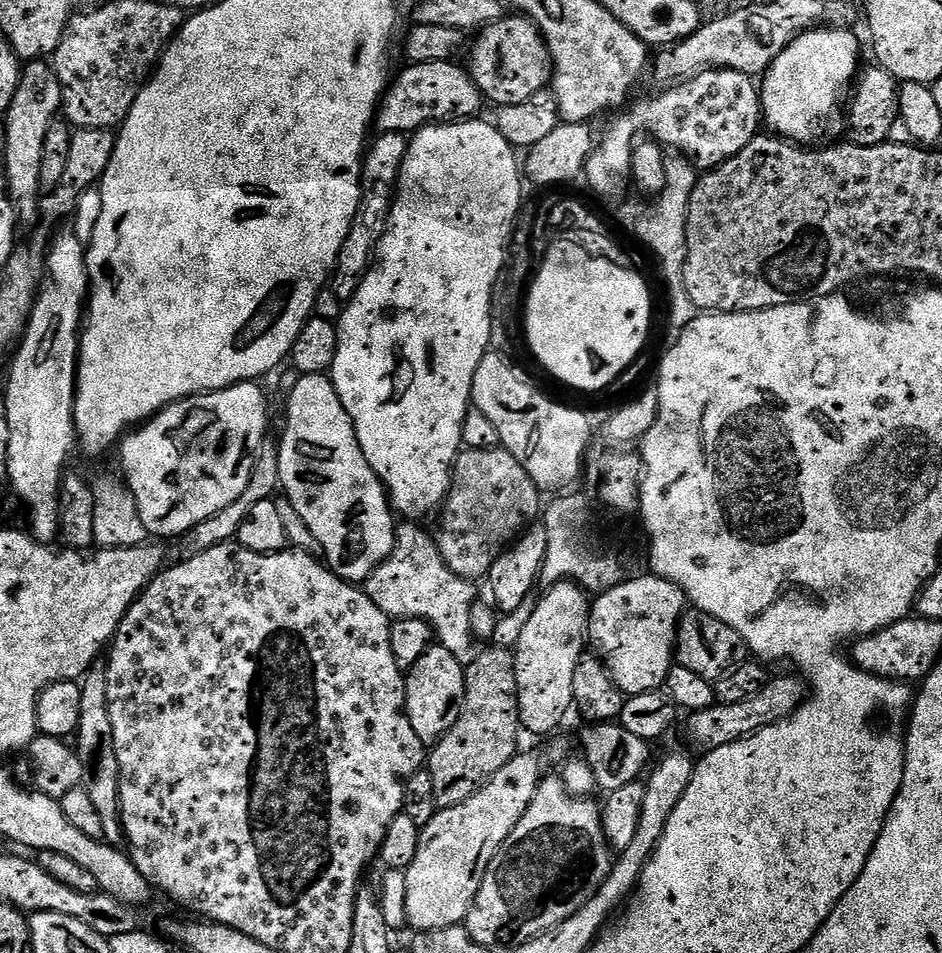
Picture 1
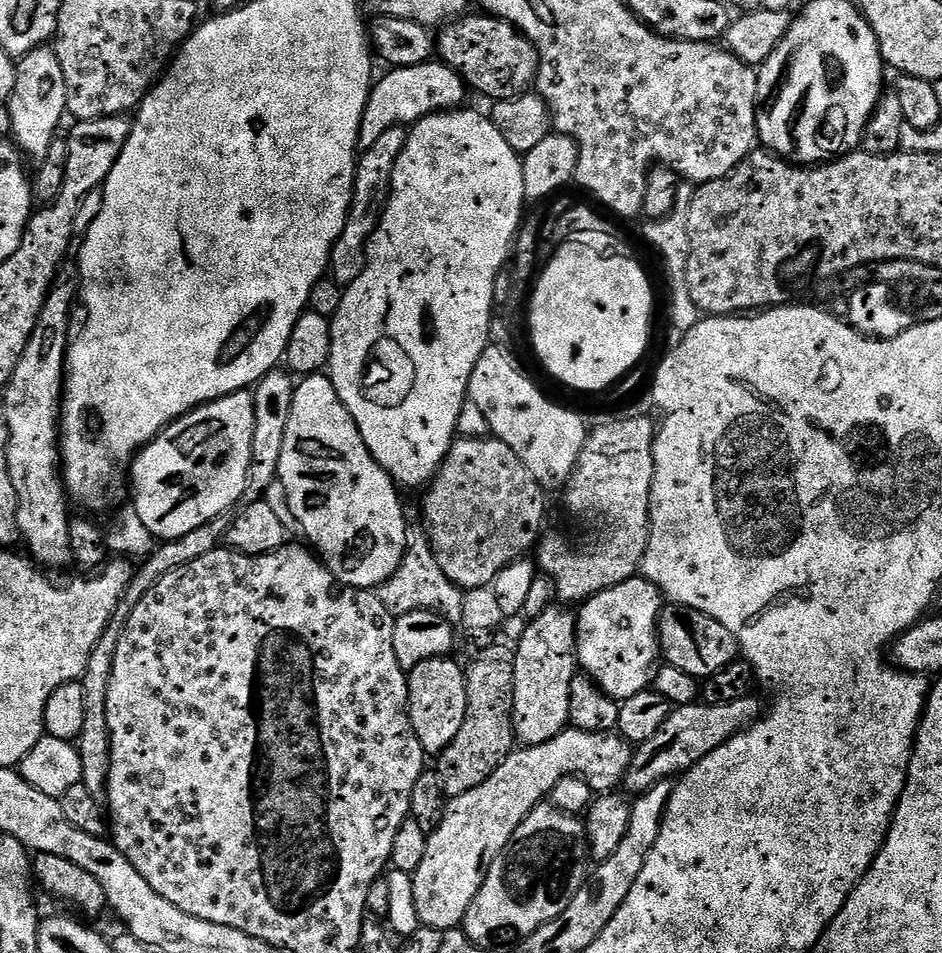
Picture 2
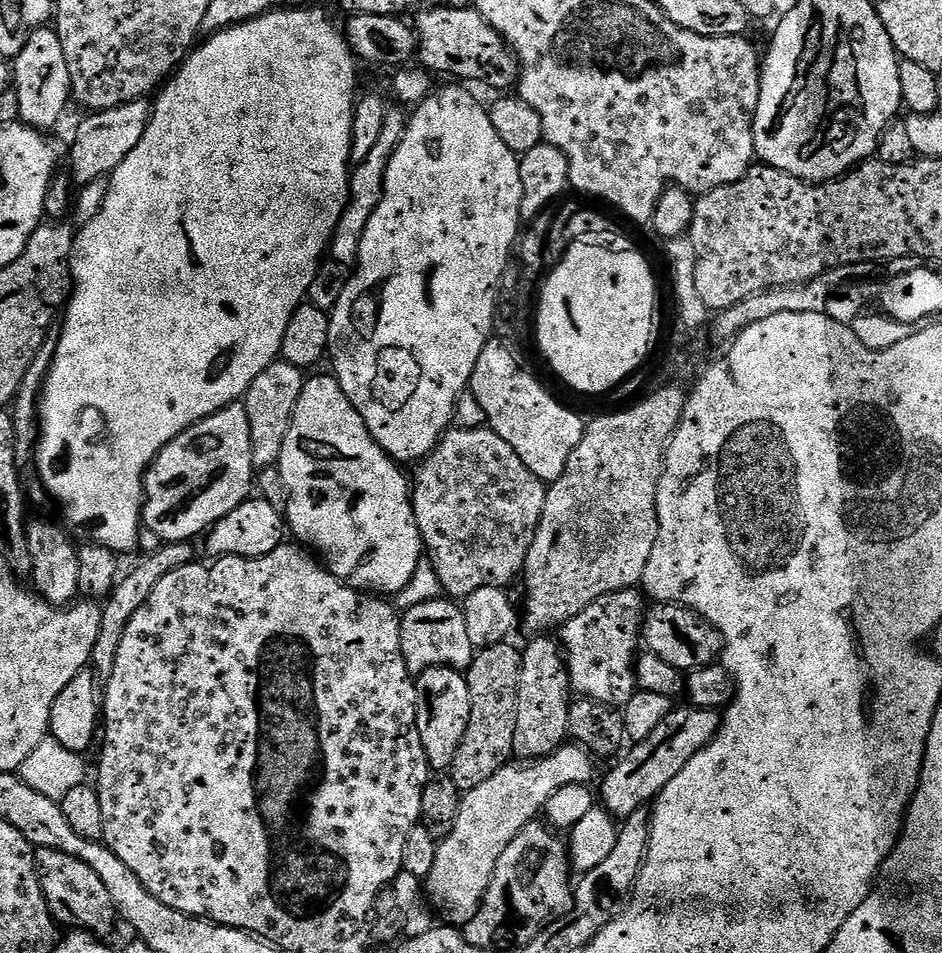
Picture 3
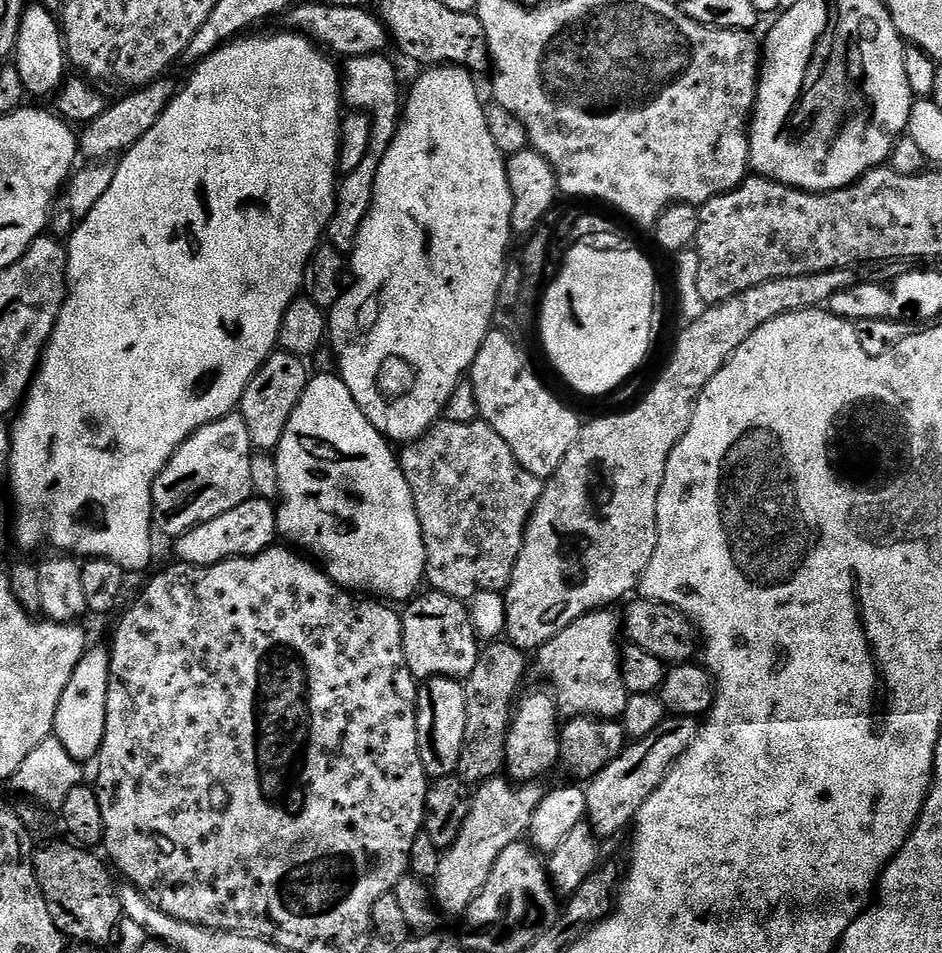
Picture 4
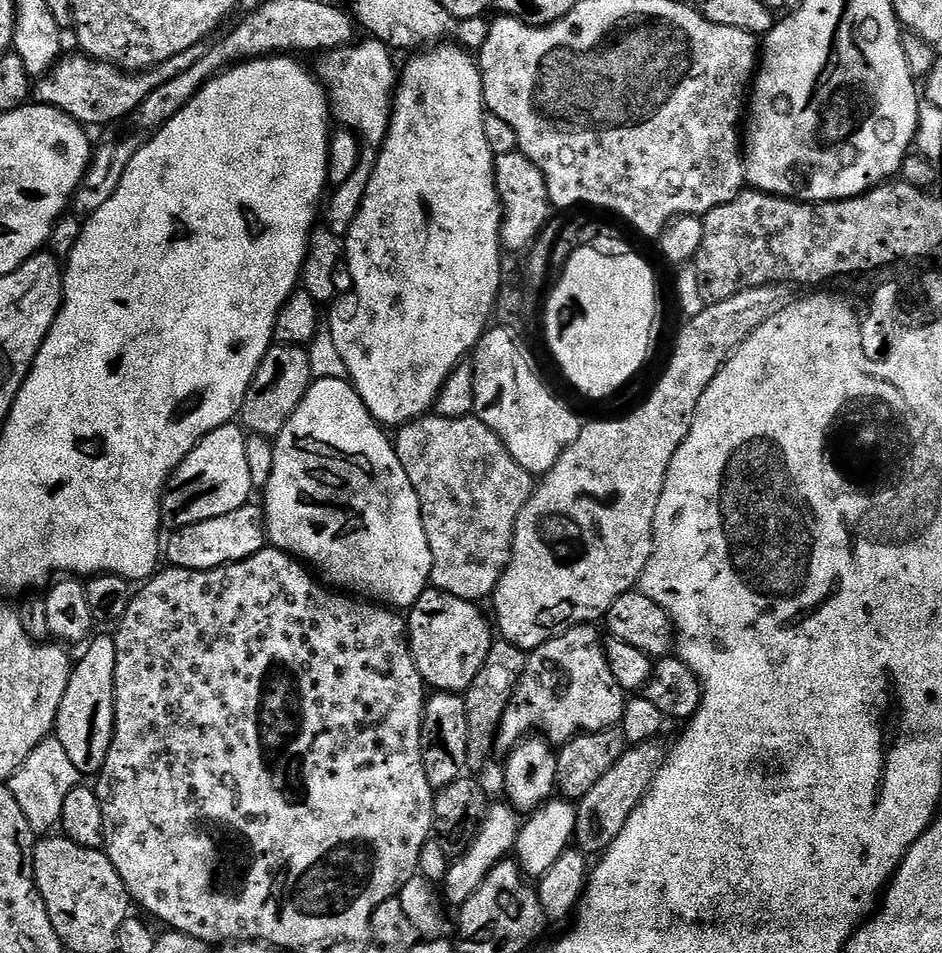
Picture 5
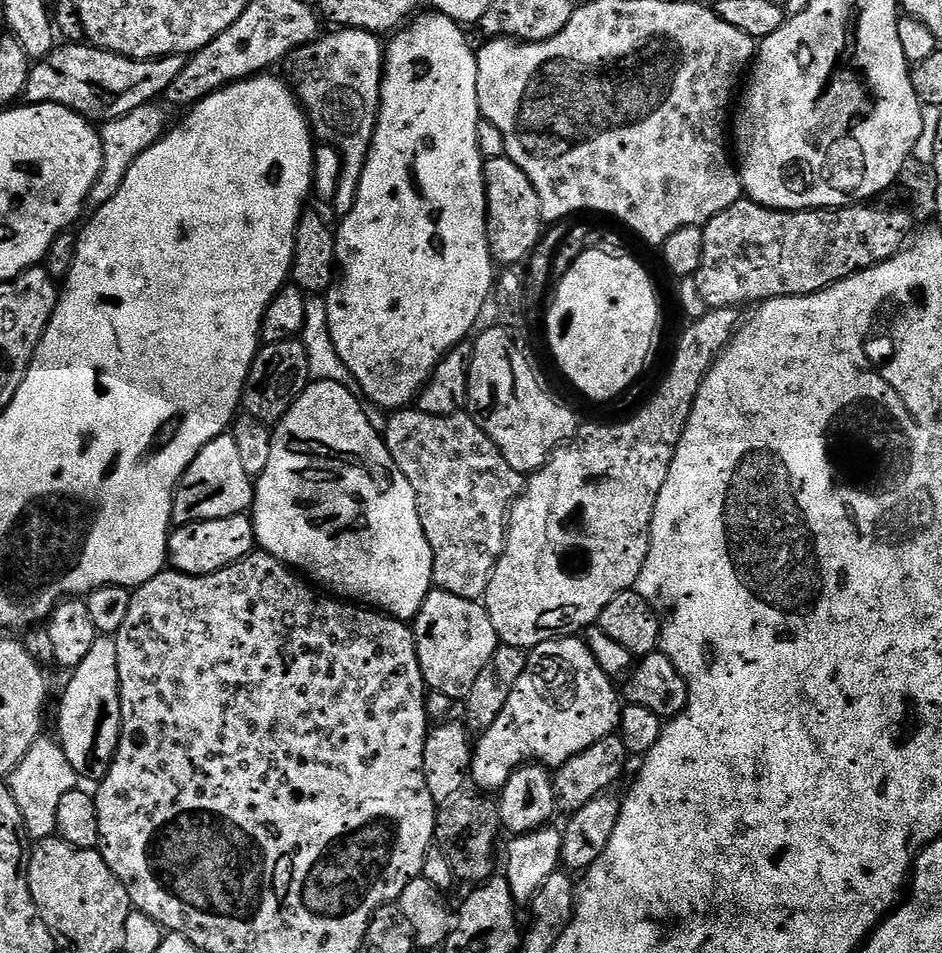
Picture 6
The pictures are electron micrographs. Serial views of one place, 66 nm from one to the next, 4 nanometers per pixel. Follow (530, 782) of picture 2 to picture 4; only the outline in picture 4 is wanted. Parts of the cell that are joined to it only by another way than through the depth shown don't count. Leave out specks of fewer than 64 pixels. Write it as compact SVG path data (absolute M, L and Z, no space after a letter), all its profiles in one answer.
M493 778L475 789L460 837L443 849L438 870L430 884L434 903L443 915L445 912L448 916L463 917L482 886L486 886L486 878L490 878L490 870L498 854L527 833L530 818L534 810L538 810L538 802L542 802L545 794L545 789L540 786L536 782L517 786L507 779Z

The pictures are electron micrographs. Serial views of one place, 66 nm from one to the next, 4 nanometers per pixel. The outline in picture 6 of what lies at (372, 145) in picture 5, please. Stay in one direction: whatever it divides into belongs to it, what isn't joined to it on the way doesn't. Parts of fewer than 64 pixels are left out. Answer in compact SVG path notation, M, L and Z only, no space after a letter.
M340 28L332 33L321 35L313 44L307 44L293 52L286 61L288 67L287 83L300 101L300 107L308 118L313 137L321 145L338 150L342 158L340 167L340 185L336 196L330 201L336 207L337 217L350 214L356 201L358 186L362 182L362 170L368 161L372 135L376 129L376 117L380 115L380 83L384 80L385 45L380 44L381 37L375 32L363 32L357 28Z

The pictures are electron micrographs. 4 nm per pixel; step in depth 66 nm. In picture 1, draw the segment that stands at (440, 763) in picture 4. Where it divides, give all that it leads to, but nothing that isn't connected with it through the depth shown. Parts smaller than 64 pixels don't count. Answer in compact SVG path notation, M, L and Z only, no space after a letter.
M441 646L427 648L422 658L418 658L418 662L407 669L404 678L404 709L408 712L410 726L414 726L414 734L418 734L426 746L435 744L448 733L454 722L458 722L466 694L464 669L458 658Z

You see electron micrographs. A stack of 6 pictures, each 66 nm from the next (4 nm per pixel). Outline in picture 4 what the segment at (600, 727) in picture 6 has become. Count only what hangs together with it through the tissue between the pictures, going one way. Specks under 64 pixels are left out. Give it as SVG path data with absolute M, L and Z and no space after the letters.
M597 610L570 622L566 630L562 630L554 638L540 645L535 653L536 664L540 667L541 674L552 683L551 691L554 693L556 710L561 717L595 716L602 720L616 720L623 717L630 693L620 676L618 648L616 652L616 635L619 637L621 632L622 620L617 613L615 616L612 610Z

